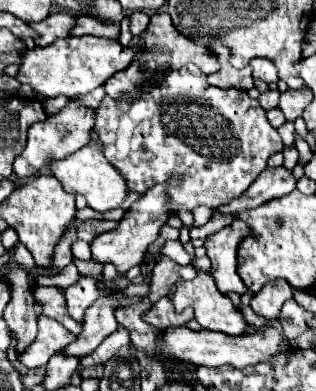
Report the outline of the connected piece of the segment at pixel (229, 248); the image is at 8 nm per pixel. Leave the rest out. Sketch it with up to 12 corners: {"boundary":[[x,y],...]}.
{"boundary":[[233,220],[205,240],[211,274],[223,294],[249,294],[237,274],[247,234]]}

